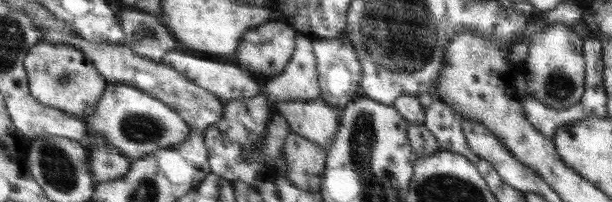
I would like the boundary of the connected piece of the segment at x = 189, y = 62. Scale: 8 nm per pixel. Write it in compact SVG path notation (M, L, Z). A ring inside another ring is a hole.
M169 51L160 59L161 63L171 65L176 71L180 71L185 78L197 83L197 86L205 87L205 90L213 91L217 97L221 98L224 104L236 99L245 99L256 97L263 91L262 84L255 77L245 70L241 70L235 64L227 64L227 62L215 62L215 60L205 60L193 54L185 54L185 52Z

